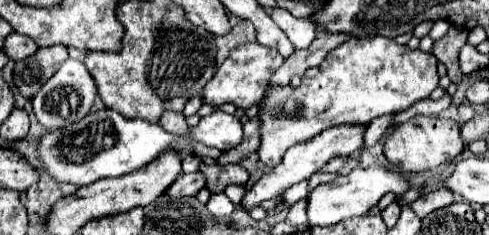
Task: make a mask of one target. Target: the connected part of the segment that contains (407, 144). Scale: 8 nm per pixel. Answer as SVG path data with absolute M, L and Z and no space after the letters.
M413 116L411 120L397 124L385 144L383 152L387 160L401 172L425 172L435 170L441 164L451 162L455 156L459 156L465 150L465 142L461 140L461 124L455 120L445 120L439 116Z

